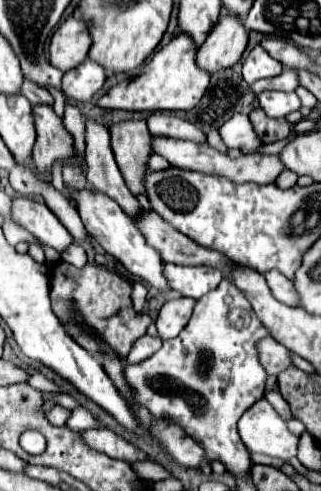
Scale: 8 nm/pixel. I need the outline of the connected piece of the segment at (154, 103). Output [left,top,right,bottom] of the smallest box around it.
[97,35,209,111]

